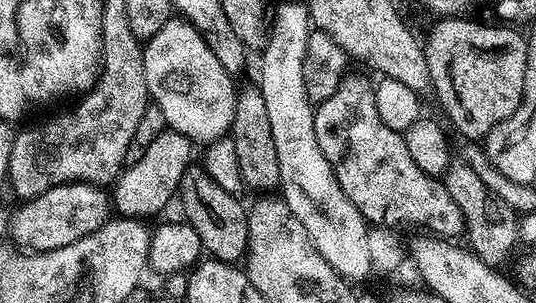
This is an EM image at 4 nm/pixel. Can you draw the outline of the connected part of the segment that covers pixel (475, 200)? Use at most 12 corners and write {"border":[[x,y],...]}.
{"border":[[474,167],[444,182],[466,222],[469,250],[495,269],[519,242],[519,216]]}

